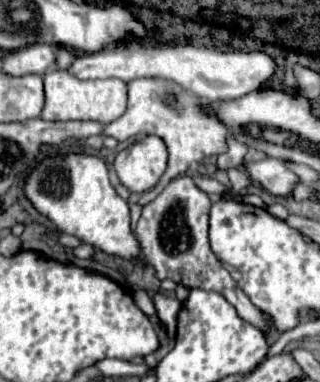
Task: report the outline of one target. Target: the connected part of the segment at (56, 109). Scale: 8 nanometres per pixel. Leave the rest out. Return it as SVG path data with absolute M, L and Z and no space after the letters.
M53 70L43 76L45 82L45 106L41 112L43 120L95 120L109 124L123 116L127 108L127 82L119 78L105 80L79 80L67 70Z

